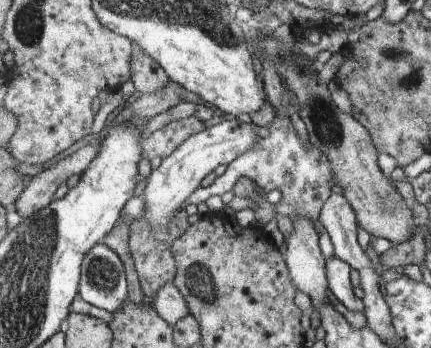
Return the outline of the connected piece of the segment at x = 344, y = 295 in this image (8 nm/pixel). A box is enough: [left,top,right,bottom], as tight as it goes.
[326,256,366,312]

